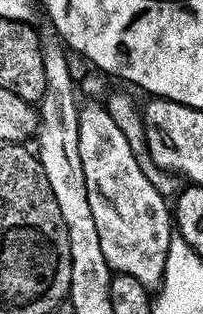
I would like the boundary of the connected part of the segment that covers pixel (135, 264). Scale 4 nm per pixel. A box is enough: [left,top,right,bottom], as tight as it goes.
[78,99,172,287]

